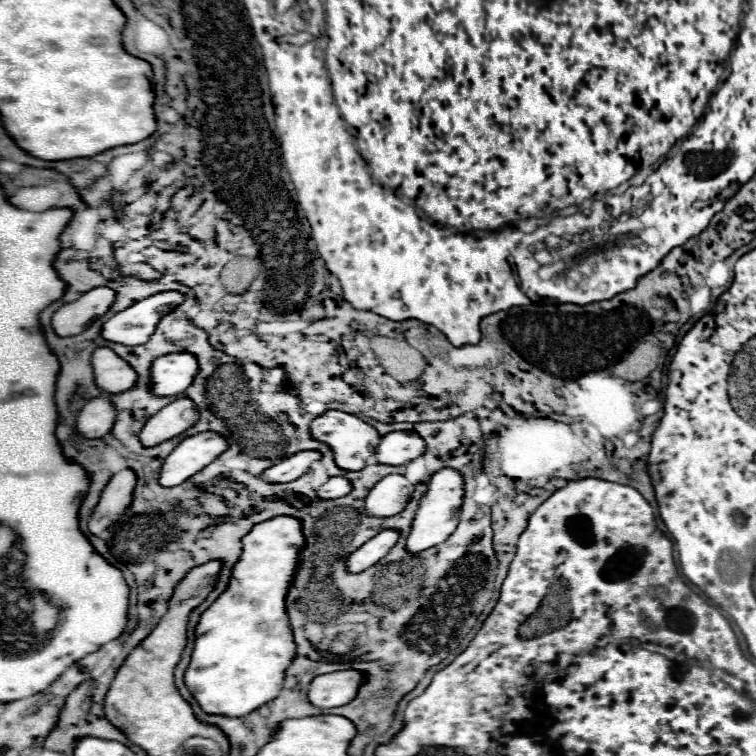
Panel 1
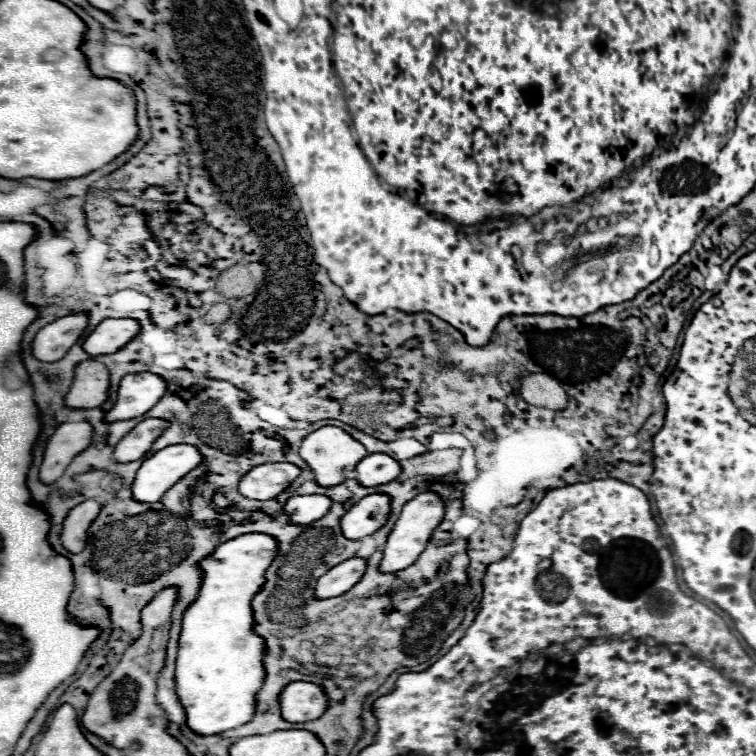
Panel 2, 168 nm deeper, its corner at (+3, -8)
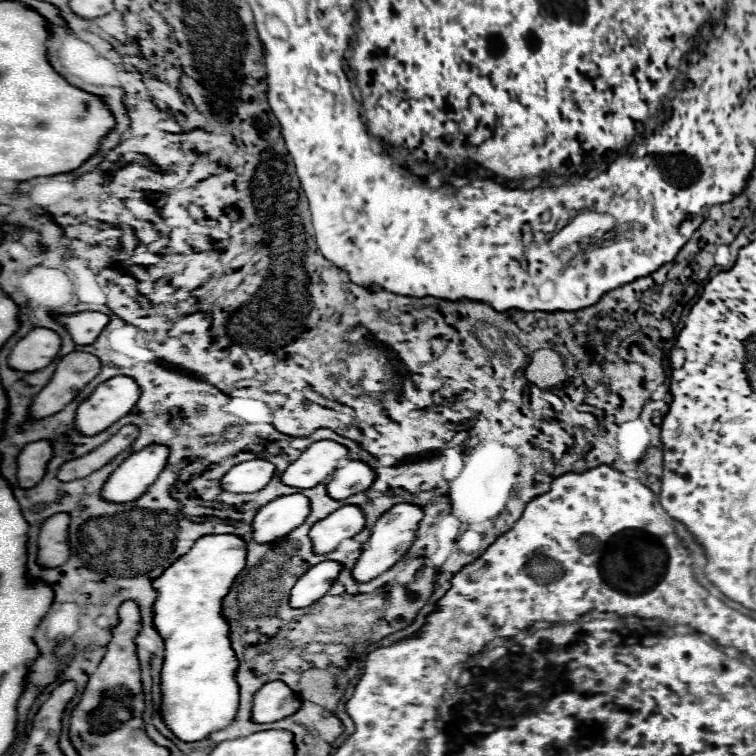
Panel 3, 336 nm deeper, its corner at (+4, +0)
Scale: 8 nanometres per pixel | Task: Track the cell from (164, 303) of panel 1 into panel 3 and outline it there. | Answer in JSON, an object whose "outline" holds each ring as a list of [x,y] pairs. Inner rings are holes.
{"outline":[[[81,312],[71,316],[57,316],[57,320],[63,326],[67,326],[73,342],[81,346],[93,344],[103,332],[103,328],[111,322],[111,318],[103,312]]]}

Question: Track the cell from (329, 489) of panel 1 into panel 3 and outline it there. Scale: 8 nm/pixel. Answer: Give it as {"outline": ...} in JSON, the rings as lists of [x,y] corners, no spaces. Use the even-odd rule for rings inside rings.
{"outline":[[[287,494],[271,500],[253,520],[253,540],[275,542],[295,530],[311,512],[311,500],[303,494]]]}

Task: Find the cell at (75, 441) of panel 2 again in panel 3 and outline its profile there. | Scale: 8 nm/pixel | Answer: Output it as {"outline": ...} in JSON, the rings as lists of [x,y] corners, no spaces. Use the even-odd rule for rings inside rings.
{"outline":[[[39,440],[39,442],[31,442],[23,448],[23,452],[19,454],[19,486],[21,488],[33,488],[37,486],[45,472],[47,472],[47,464],[53,458],[53,442],[51,440]]]}

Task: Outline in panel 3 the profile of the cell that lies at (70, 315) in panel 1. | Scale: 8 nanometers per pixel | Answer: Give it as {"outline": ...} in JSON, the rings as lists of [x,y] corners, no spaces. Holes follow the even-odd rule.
{"outline":[[[33,328],[25,338],[21,338],[9,354],[9,364],[15,370],[35,372],[45,368],[57,358],[61,348],[61,338],[51,328]]]}

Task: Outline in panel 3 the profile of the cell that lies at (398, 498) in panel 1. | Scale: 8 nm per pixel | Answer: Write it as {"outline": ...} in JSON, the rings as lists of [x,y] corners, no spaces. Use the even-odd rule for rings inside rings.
{"outline":[[[345,504],[311,528],[311,542],[315,552],[331,552],[345,538],[353,538],[367,524],[365,512],[357,504]]]}

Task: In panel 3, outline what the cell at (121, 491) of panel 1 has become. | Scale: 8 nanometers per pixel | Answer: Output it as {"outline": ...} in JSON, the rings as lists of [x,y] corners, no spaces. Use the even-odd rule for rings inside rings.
{"outline":[[[67,512],[51,516],[39,534],[39,562],[45,566],[61,566],[67,562],[69,548],[69,524],[71,516]]]}

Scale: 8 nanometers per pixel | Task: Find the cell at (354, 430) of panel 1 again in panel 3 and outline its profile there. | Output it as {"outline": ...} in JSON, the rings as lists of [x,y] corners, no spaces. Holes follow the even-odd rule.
{"outline":[[[335,440],[313,442],[289,468],[283,472],[283,484],[311,488],[329,478],[337,462],[347,456],[347,446]]]}

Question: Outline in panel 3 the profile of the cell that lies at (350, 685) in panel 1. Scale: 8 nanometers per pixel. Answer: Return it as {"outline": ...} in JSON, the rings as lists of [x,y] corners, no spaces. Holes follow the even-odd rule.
{"outline":[[[281,680],[267,682],[259,688],[253,700],[253,720],[255,722],[277,722],[301,708],[301,698]]]}

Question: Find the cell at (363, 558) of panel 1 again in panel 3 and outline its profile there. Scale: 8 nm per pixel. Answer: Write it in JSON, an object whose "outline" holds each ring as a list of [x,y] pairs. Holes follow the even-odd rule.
{"outline":[[[325,560],[325,562],[319,562],[317,566],[311,566],[293,586],[289,604],[295,608],[303,608],[323,598],[329,592],[331,584],[337,580],[341,570],[343,570],[343,564],[335,560]]]}

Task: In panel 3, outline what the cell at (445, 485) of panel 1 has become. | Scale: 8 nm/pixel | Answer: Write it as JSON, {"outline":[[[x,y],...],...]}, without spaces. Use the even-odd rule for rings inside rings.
{"outline":[[[403,502],[403,504],[397,504],[391,510],[387,510],[377,520],[377,524],[375,524],[375,528],[371,532],[371,538],[363,546],[361,558],[357,560],[357,564],[353,568],[355,580],[367,582],[367,580],[373,580],[375,576],[387,572],[411,548],[411,544],[413,544],[413,540],[417,536],[417,528],[419,528],[421,518],[423,518],[423,506],[411,504],[411,502]]]}

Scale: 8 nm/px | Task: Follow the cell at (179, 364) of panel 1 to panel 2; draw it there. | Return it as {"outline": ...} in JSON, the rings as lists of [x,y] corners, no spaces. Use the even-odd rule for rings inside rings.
{"outline":[[[152,372],[128,374],[120,380],[116,394],[118,398],[114,406],[104,412],[104,422],[132,420],[144,416],[166,394],[166,382]]]}

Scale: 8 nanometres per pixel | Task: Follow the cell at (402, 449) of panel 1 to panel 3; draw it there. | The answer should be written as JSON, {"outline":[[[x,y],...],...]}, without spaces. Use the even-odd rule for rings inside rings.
{"outline":[[[349,460],[347,466],[337,470],[335,480],[327,480],[327,492],[335,500],[349,498],[357,492],[369,490],[375,482],[375,470],[363,460]]]}

